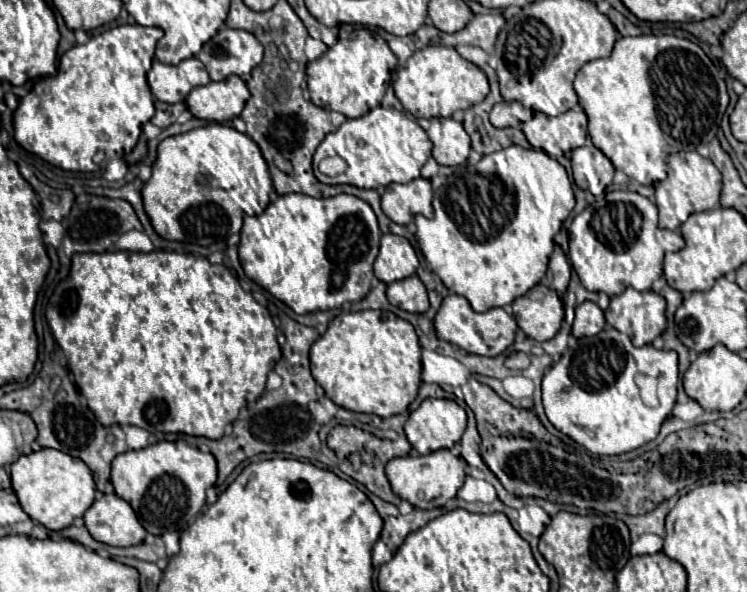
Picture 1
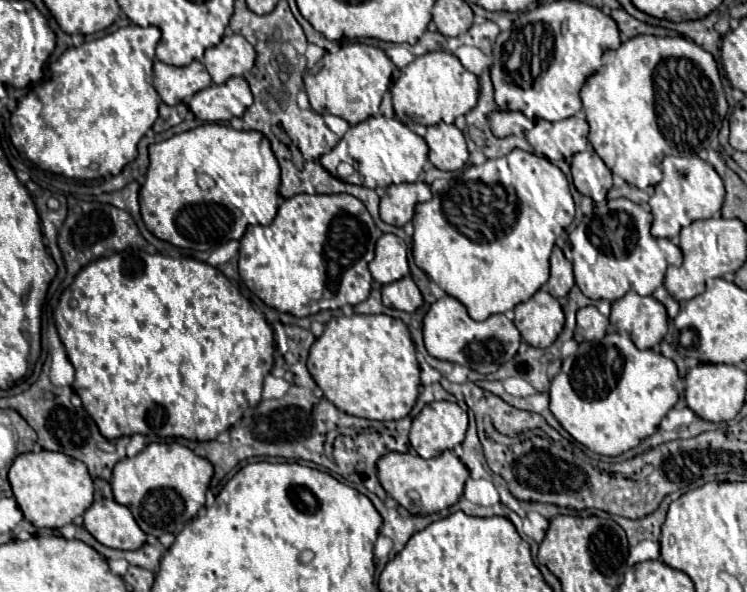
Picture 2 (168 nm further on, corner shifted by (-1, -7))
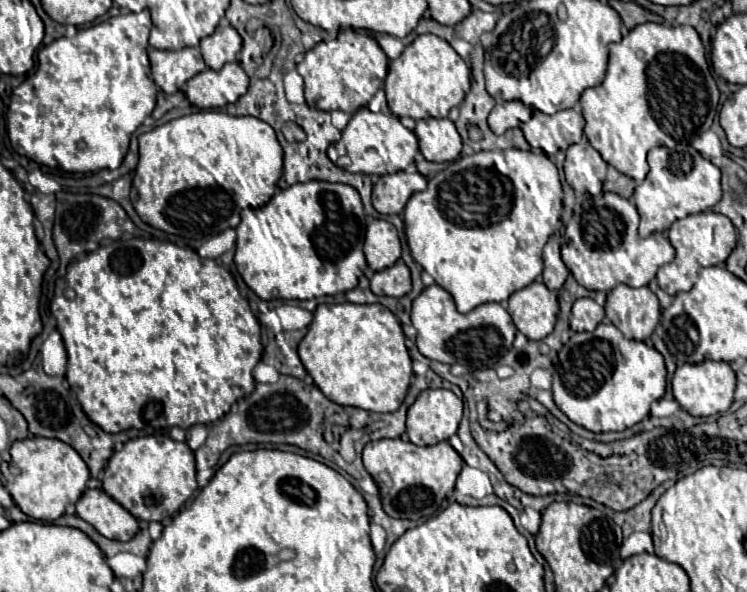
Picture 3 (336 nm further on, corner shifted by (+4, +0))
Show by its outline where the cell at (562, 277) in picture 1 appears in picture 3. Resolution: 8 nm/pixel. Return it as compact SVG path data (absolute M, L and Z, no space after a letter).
M552 236L542 252L542 258L544 258L542 282L546 284L548 290L560 290L570 274L566 264L562 262L561 244L558 238Z

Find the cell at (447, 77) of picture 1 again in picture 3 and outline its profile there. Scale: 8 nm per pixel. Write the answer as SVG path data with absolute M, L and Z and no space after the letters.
M422 34L390 62L384 90L388 106L396 116L410 116L414 120L446 118L450 108L460 106L470 90L470 68L446 40L434 34Z

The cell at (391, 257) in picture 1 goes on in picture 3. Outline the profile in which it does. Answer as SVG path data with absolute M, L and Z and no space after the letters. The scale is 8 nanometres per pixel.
M370 220L364 238L364 252L368 246L368 266L372 270L390 268L400 258L400 240L394 224L386 220Z

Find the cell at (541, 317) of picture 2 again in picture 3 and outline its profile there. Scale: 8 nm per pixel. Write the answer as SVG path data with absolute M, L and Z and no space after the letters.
M532 282L514 292L508 302L508 314L528 340L544 340L554 330L559 313L557 292L548 290L542 282Z

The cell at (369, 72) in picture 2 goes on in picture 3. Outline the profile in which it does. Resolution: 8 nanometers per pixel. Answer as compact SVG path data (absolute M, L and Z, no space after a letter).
M342 30L334 41L320 42L308 50L298 62L296 70L304 78L308 106L328 112L344 110L348 114L354 114L358 108L366 106L384 84L388 58L374 38L354 30Z

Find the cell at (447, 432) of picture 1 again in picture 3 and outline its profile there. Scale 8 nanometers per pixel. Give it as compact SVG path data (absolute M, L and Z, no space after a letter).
M424 390L408 408L406 434L412 444L426 446L448 440L462 420L462 400L452 390Z

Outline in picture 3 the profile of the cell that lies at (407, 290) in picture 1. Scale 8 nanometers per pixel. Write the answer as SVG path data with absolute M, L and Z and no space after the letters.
M398 260L394 268L384 268L380 272L374 272L374 276L370 278L370 288L374 294L384 294L392 298L408 294L412 288L408 266L402 260Z

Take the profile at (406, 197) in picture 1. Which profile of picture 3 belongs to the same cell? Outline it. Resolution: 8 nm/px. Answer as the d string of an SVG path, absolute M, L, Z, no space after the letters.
M418 172L384 174L374 184L372 204L380 214L400 214L414 192L426 188L426 178Z

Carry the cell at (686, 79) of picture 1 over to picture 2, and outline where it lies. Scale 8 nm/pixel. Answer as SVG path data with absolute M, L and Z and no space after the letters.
M637 35L619 49L607 51L599 69L587 77L581 87L583 111L589 123L589 143L595 153L607 161L607 167L623 177L629 185L639 189L655 187L661 181L659 161L665 155L695 155L699 149L707 149L721 129L727 115L727 101L721 85L721 77L711 53L697 43L683 37L653 37Z

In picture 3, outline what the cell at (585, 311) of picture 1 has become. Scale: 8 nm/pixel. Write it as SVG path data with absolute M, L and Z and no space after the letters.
M578 298L572 306L570 328L574 332L592 332L604 318L604 308L592 298Z

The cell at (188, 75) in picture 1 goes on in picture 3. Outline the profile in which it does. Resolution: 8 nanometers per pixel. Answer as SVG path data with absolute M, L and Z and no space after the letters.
M148 48L152 78L166 94L178 92L192 76L206 68L200 48L182 48L182 50L156 50Z

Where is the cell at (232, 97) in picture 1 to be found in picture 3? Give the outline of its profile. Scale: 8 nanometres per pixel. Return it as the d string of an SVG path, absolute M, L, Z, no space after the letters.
M228 62L222 70L206 68L186 84L186 98L198 108L224 108L248 90L248 76L238 62Z

